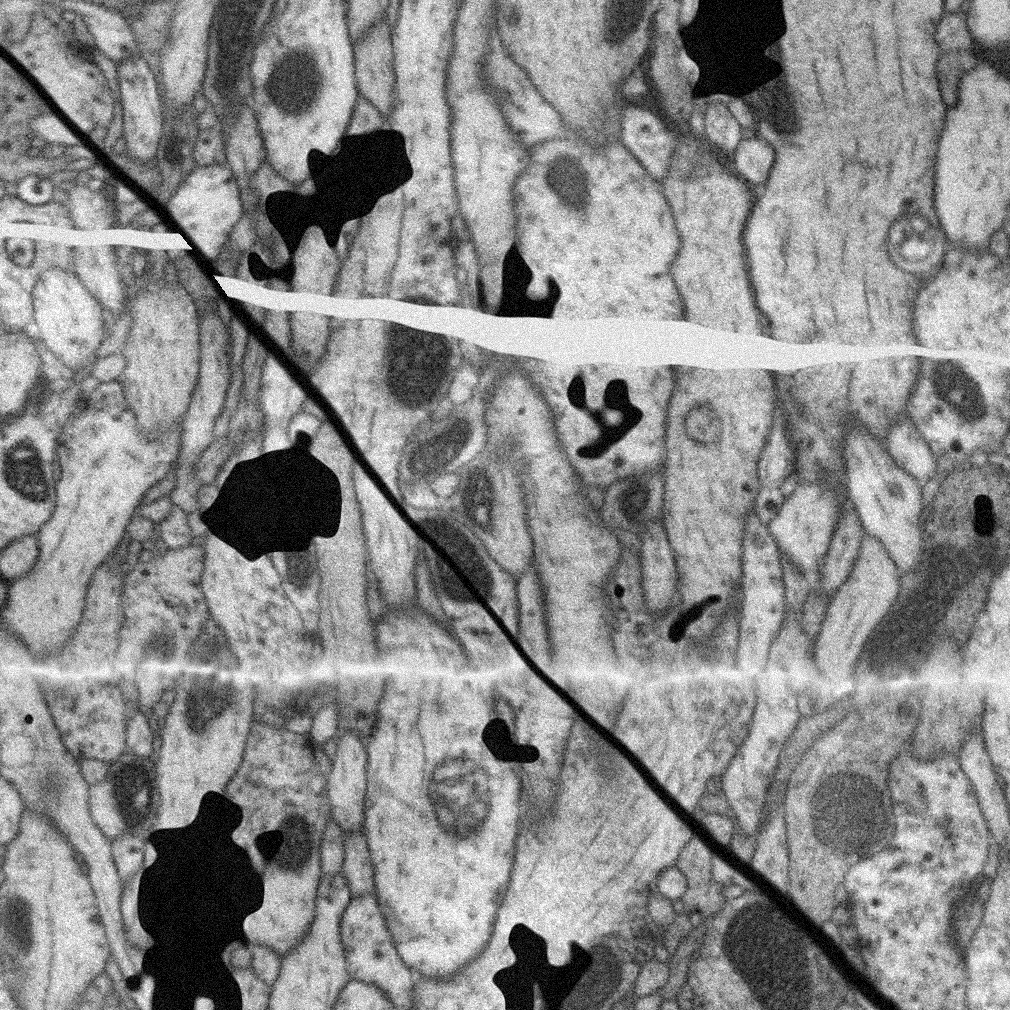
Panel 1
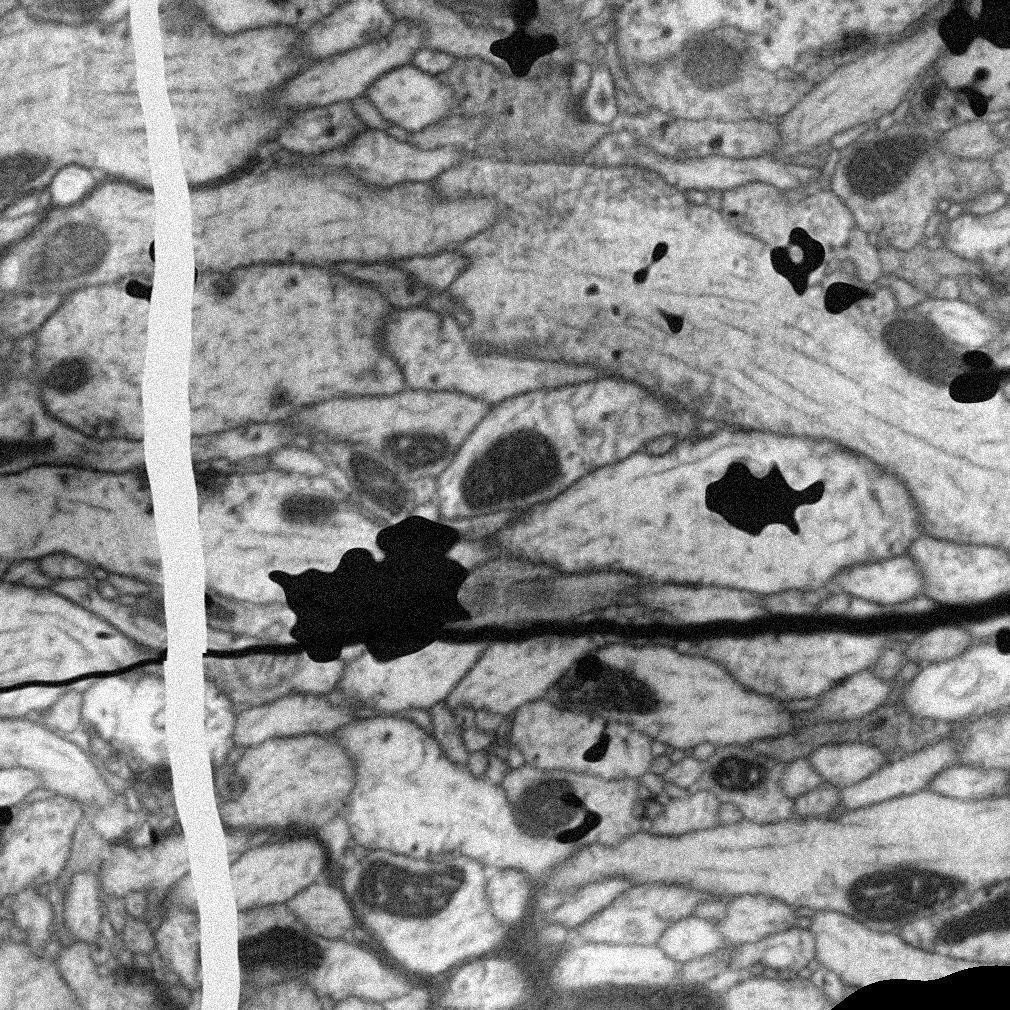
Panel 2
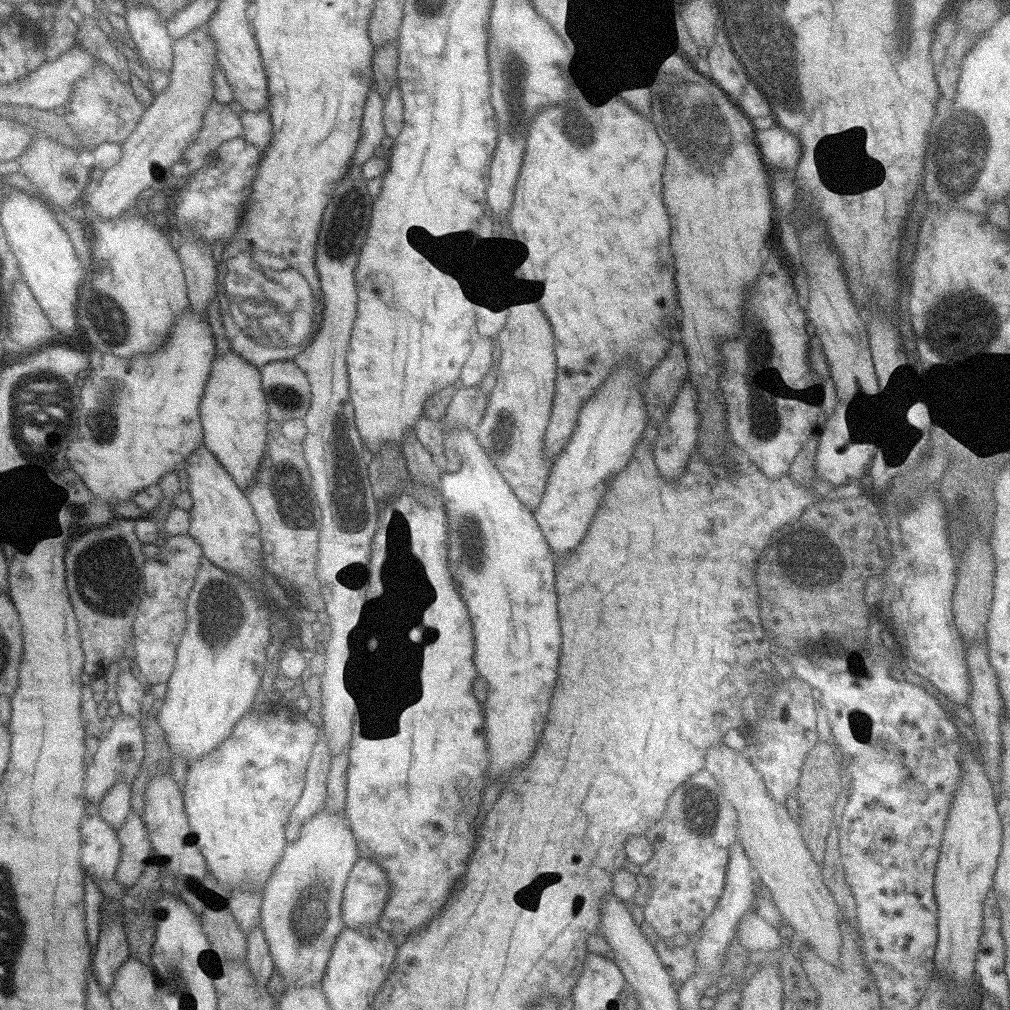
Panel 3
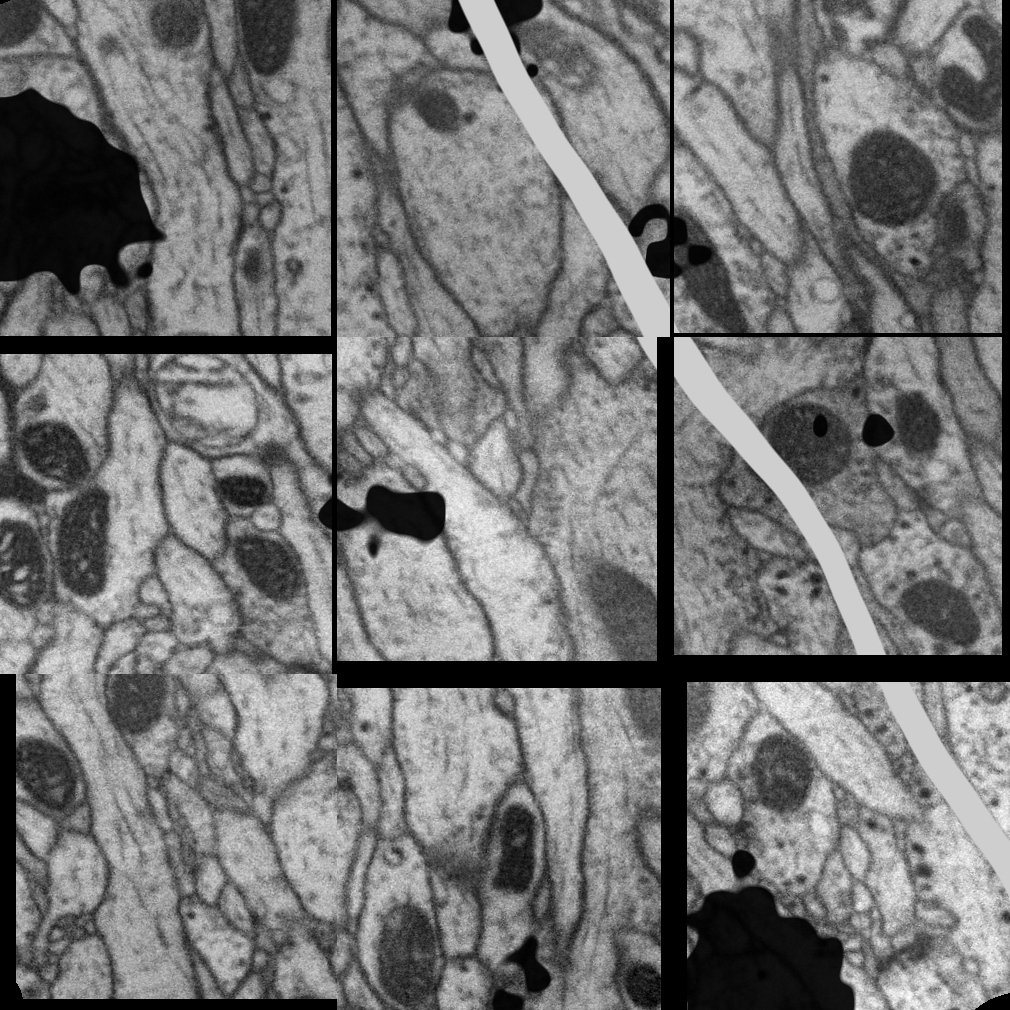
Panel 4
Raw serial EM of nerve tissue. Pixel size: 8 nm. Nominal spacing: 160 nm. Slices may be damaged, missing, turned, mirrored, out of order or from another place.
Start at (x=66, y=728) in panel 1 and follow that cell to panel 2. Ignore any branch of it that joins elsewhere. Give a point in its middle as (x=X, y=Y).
(x=699, y=810)

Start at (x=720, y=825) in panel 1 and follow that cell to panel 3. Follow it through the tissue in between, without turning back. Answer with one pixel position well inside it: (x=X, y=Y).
(x=690, y=843)

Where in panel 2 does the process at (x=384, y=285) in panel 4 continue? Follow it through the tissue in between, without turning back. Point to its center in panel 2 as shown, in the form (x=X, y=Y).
(x=289, y=459)

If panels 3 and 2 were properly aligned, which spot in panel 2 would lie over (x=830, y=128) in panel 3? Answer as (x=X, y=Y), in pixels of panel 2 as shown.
(x=39, y=125)

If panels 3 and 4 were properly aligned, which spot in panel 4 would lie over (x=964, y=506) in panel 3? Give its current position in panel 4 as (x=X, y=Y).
(x=950, y=347)

